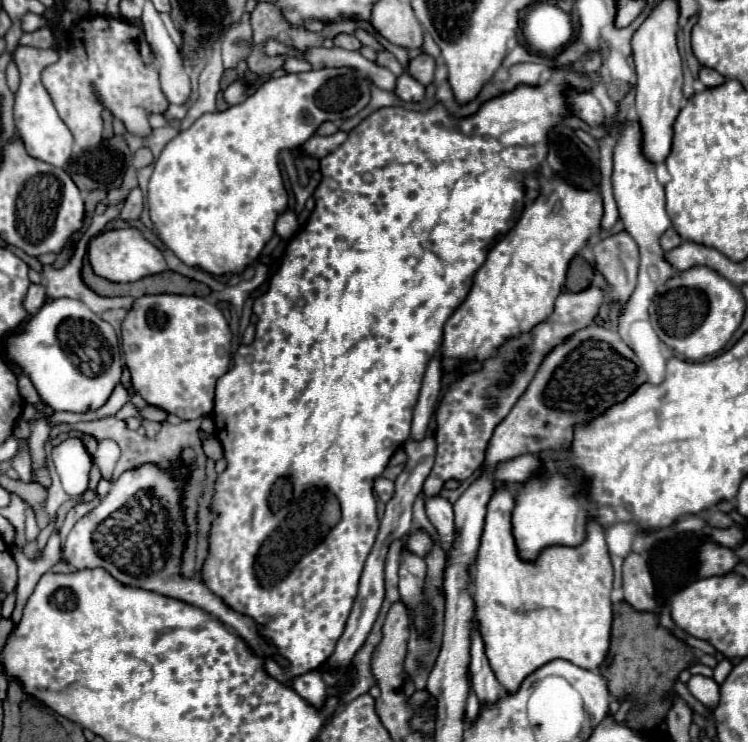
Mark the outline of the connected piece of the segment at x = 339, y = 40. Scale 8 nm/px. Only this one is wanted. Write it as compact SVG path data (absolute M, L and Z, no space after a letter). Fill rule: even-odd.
M337 35L333 39L333 43L337 47L341 47L341 49L351 49L351 51L359 51L361 49L361 43L359 43L359 39L355 35Z

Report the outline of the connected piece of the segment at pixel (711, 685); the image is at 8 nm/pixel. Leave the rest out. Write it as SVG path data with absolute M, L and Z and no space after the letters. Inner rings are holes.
M691 675L689 683L687 683L691 695L701 701L705 707L715 707L719 703L719 685L715 679L711 677L703 677L703 675Z

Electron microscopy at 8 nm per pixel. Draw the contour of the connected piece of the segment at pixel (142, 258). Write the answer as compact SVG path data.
M127 227L127 229L115 229L115 231L105 231L97 237L91 239L89 243L89 261L93 265L93 271L105 279L117 281L117 283L129 283L129 281L139 281L141 277L163 273L163 253L151 245L139 229Z

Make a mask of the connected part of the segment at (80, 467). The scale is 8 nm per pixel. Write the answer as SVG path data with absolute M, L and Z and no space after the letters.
M69 437L53 447L53 463L63 483L63 489L69 495L75 497L87 491L93 461L85 443L79 437Z

